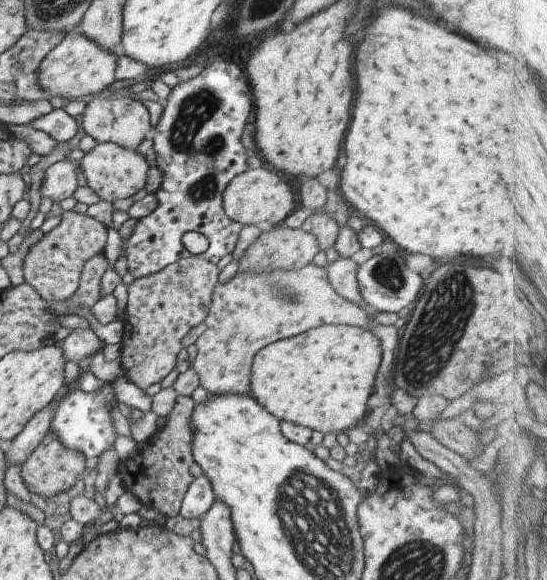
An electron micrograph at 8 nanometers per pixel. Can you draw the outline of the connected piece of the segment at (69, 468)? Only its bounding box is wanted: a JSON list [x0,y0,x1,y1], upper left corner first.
[21,431,90,497]

